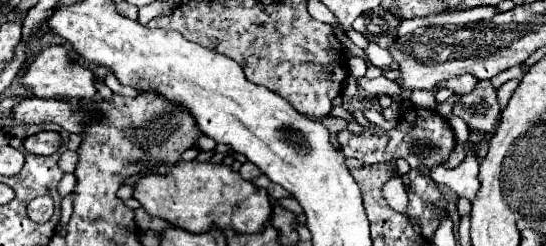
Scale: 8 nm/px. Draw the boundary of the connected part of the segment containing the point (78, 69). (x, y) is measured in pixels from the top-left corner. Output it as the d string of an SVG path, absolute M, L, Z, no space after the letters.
M45 47L41 49L31 63L27 63L21 83L35 95L51 99L55 95L63 95L69 99L93 99L95 97L95 85L93 85L93 73L83 67L81 63L73 61L67 47Z

